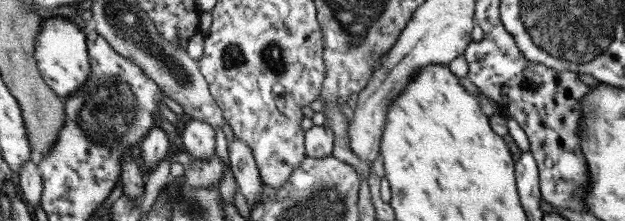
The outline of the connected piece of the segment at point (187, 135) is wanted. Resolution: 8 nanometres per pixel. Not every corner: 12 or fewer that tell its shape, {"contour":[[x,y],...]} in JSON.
{"contour":[[189,120],[182,145],[194,157],[212,157],[217,145],[215,128]]}

